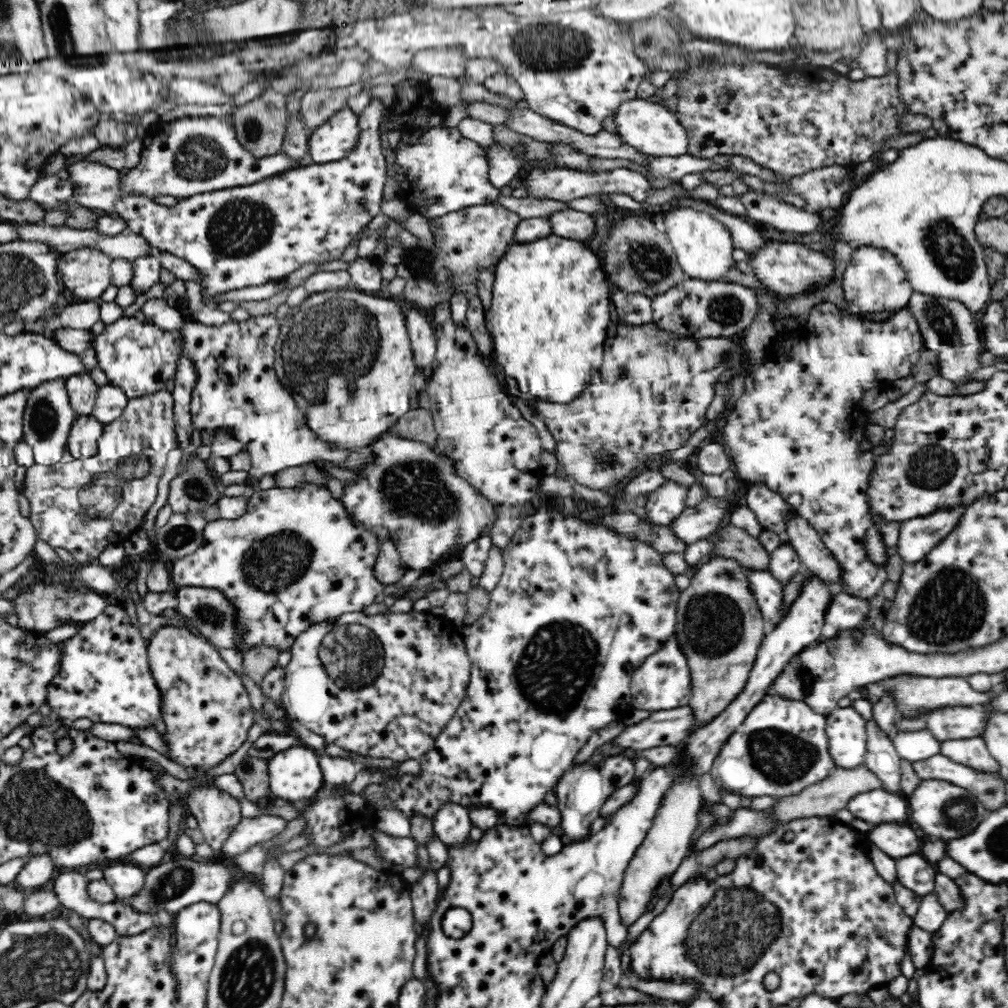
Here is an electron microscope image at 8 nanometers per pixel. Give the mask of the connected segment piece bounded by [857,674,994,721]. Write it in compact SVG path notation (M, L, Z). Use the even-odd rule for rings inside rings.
M903 674L896 677L888 677L883 683L870 683L865 687L858 687L861 699L870 703L872 707L884 700L886 696L891 698L894 707L898 710L898 715L904 721L920 721L925 715L930 715L932 710L941 710L957 707L968 707L976 704L986 704L994 694L992 689L989 692L980 693L974 691L966 678L932 678L916 677L914 675Z

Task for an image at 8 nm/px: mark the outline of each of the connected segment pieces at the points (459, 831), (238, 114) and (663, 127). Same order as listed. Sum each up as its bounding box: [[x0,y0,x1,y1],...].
[[431,801,471,846],[232,88,287,158],[614,98,687,156]]

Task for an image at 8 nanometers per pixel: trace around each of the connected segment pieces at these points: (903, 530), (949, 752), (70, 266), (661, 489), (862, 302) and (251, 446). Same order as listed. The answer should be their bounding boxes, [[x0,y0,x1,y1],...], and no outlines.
[[896,507,966,565],[941,737,1006,778],[58,247,112,301],[645,479,689,526],[843,247,915,318],[180,315,371,484]]

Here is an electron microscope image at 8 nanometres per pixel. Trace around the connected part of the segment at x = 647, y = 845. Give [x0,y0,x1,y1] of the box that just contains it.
[617,739,703,928]

